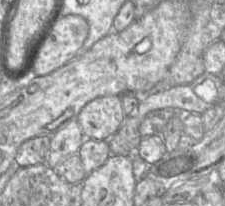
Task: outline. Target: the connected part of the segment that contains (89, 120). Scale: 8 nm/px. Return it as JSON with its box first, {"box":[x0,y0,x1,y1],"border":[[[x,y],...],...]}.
{"box":[76,95,125,141],"border":[[[112,95],[90,101],[76,119],[85,138],[108,141],[119,130],[125,117],[122,97]]]}

